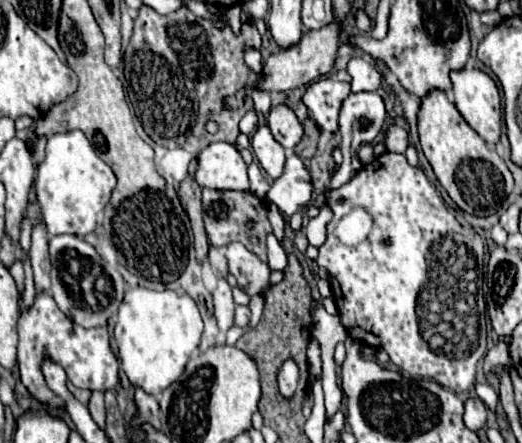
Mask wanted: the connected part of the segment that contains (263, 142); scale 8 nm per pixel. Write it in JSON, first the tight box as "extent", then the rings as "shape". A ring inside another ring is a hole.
{"extent":[251,126,285,180],"shape":[[[259,126],[257,132],[251,138],[251,148],[261,164],[261,168],[269,174],[269,178],[277,180],[285,168],[285,150],[279,142],[271,136],[271,130],[267,126]]]}

